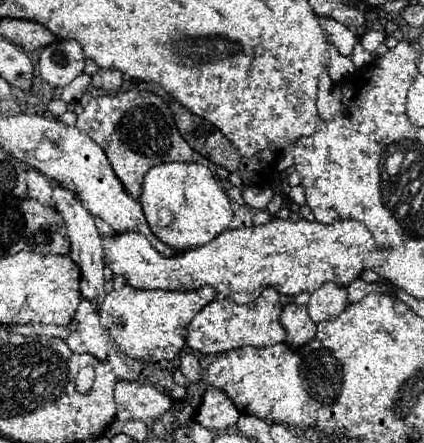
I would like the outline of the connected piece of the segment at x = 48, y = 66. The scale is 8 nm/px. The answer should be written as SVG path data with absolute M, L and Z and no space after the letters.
M57 39L40 53L37 73L51 87L65 87L83 73L85 55L77 41Z

